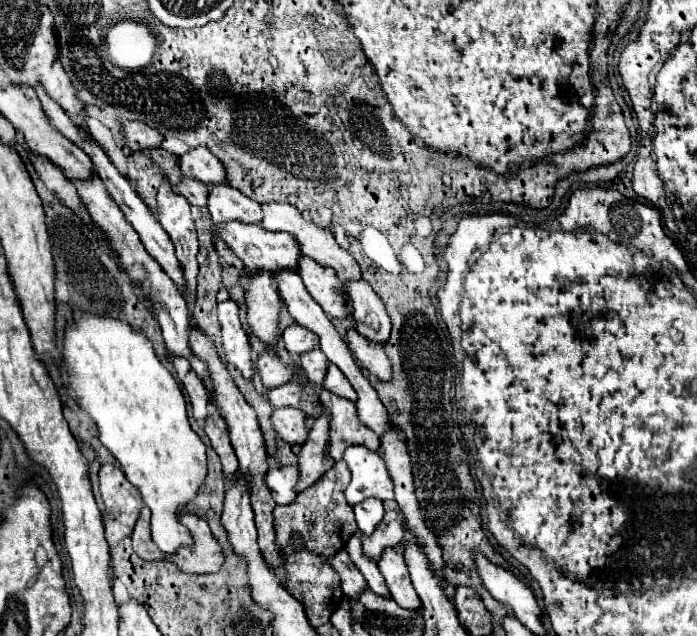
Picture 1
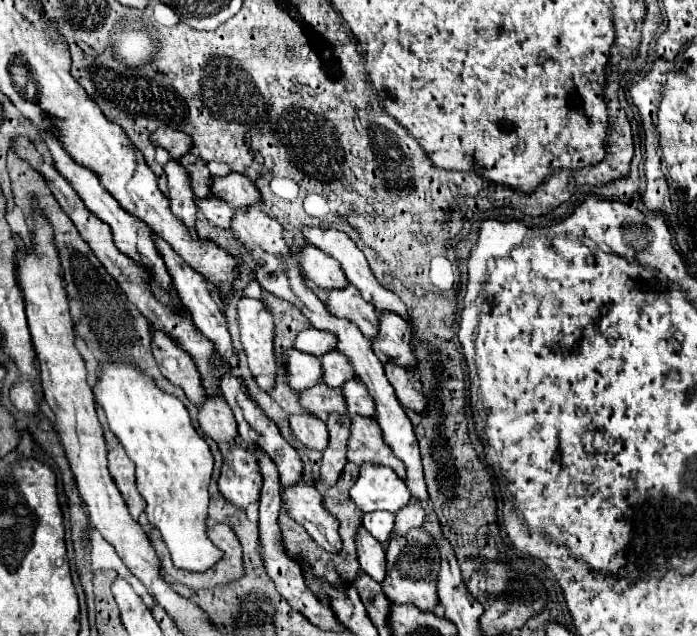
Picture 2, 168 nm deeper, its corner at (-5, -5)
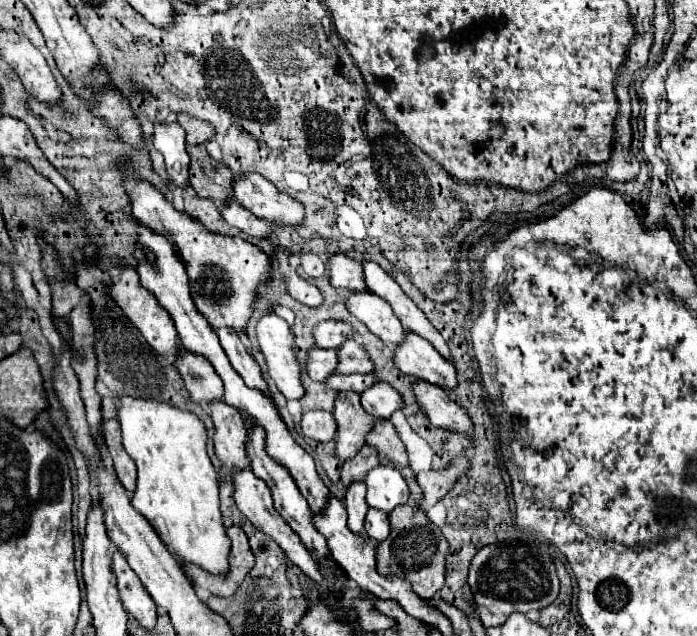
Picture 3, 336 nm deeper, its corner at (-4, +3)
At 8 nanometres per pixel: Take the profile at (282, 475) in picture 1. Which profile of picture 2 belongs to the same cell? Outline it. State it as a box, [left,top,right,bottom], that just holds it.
[282,483,342,553]

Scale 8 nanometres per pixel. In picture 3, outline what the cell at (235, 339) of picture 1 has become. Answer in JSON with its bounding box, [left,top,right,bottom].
[255,313,303,399]

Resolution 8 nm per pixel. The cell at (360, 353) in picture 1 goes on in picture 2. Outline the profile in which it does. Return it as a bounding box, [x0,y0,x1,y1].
[384,363,428,415]

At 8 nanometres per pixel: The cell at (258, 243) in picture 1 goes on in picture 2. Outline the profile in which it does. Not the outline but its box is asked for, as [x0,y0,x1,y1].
[294,245,348,291]

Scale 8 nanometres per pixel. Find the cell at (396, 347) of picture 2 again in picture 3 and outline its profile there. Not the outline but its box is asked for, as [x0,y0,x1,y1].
[393,331,457,389]

